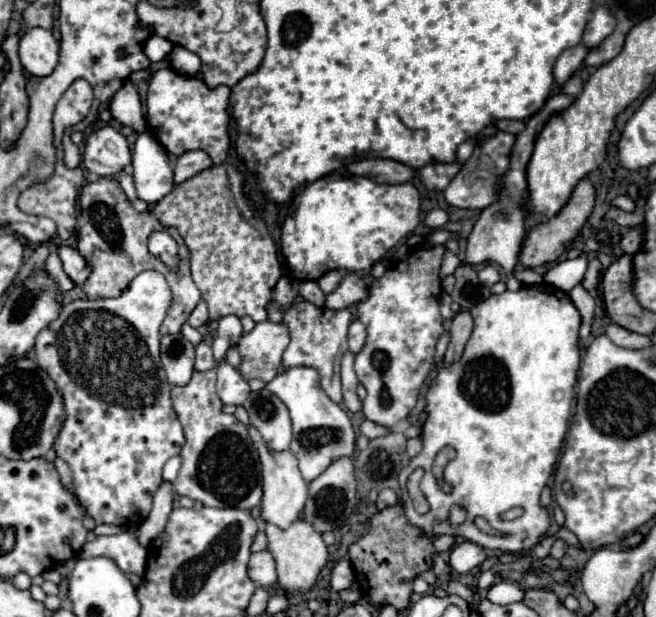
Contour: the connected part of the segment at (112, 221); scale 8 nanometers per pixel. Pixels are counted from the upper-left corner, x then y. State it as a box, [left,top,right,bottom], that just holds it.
[77,178,165,298]

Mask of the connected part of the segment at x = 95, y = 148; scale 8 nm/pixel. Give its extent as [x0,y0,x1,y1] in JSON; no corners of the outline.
[83,126,131,176]

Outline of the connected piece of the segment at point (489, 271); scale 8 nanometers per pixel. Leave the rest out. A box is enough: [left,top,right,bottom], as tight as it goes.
[479,266,499,286]

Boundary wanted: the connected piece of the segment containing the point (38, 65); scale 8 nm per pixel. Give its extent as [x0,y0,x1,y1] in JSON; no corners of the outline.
[19,28,59,76]

